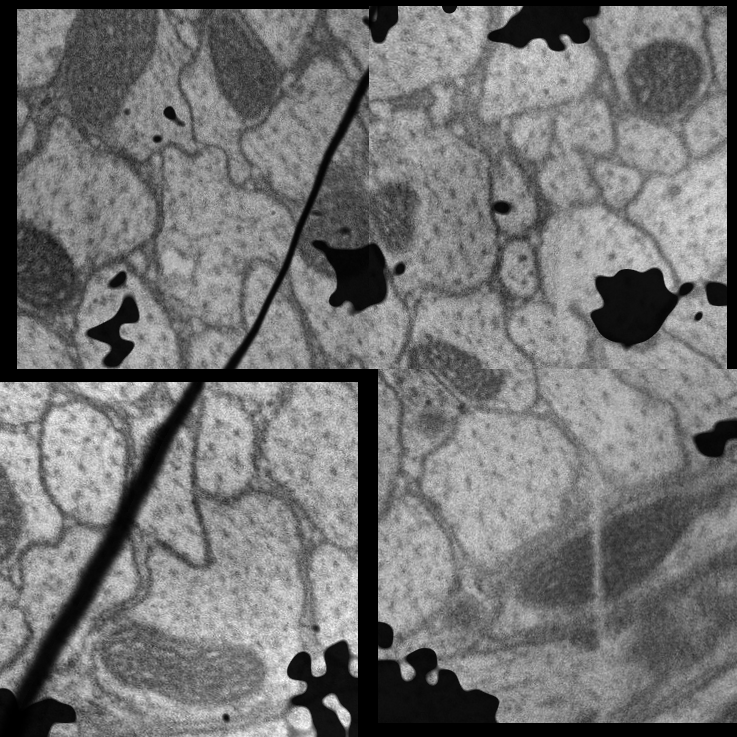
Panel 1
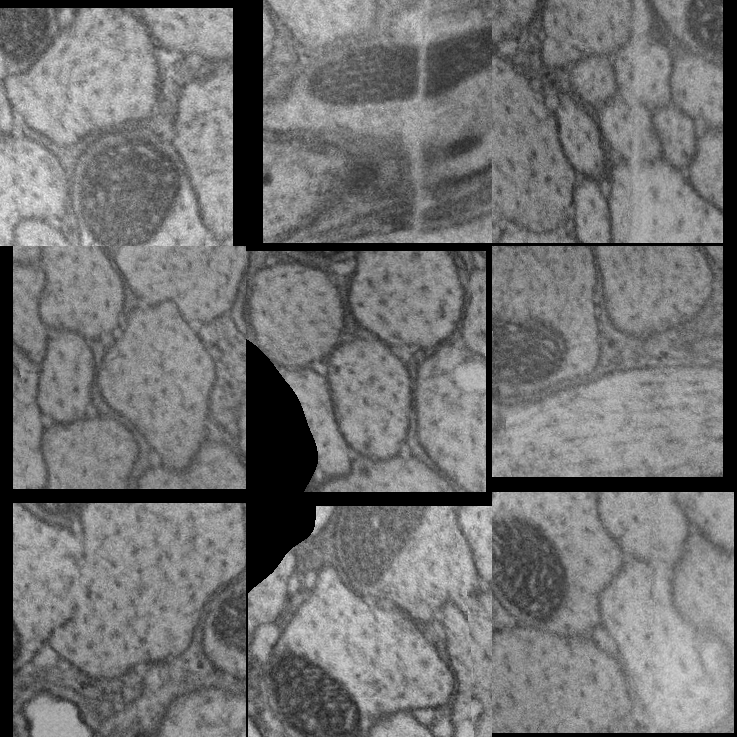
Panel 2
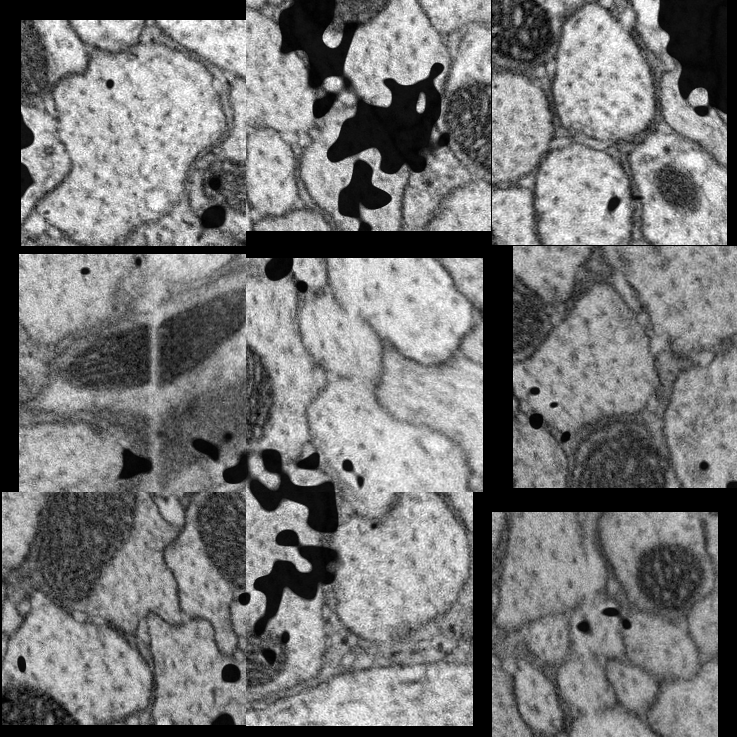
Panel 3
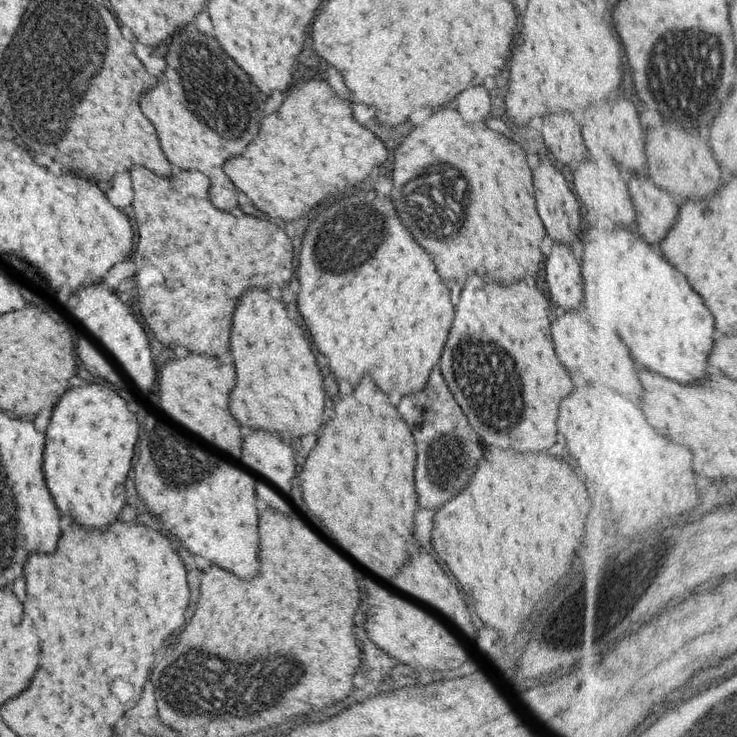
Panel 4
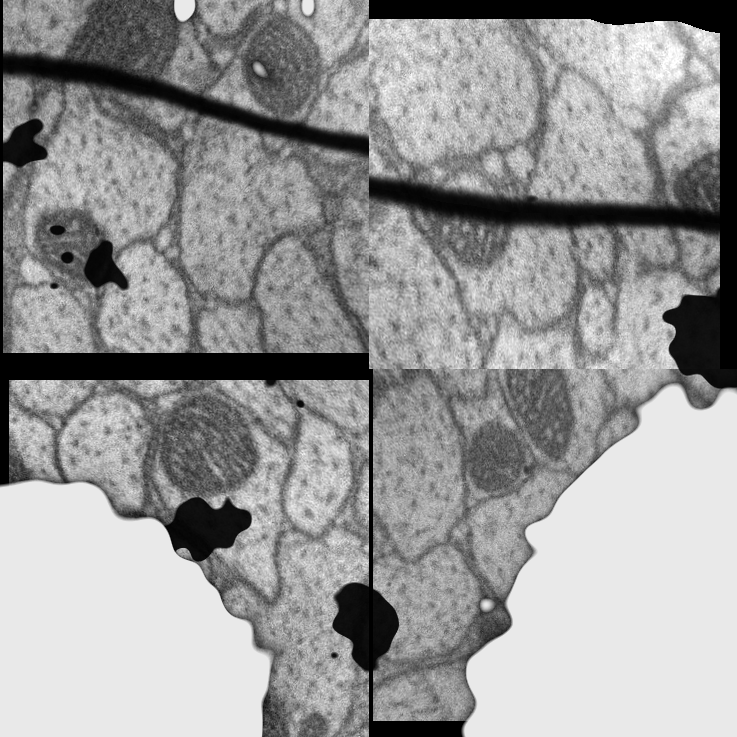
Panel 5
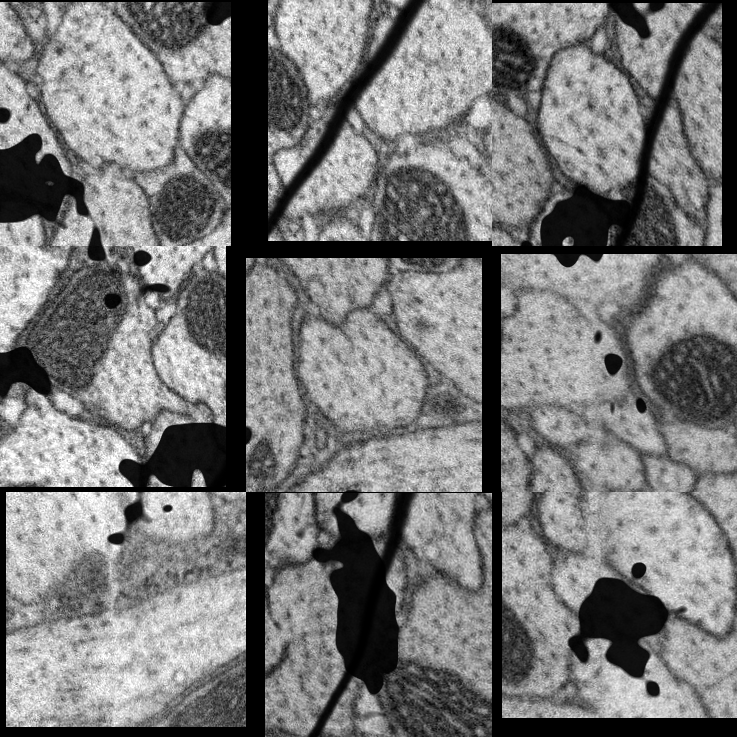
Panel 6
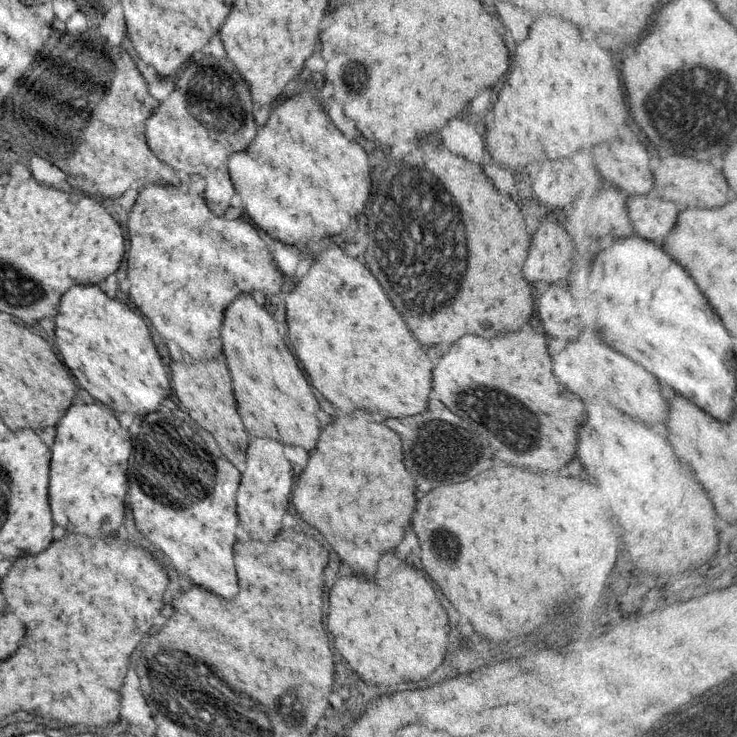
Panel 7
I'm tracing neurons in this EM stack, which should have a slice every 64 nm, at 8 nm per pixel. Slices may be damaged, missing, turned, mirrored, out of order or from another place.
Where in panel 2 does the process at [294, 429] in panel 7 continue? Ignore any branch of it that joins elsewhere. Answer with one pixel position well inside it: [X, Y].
[82, 292]

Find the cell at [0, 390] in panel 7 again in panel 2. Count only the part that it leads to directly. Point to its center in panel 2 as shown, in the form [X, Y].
[294, 316]

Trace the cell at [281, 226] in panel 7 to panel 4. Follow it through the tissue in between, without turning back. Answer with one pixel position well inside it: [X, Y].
[308, 152]

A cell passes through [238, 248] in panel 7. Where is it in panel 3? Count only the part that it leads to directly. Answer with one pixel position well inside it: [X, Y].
[199, 698]

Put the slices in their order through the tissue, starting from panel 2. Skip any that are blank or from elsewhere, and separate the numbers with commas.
2, 3, 1, 4, 5, 6, 7

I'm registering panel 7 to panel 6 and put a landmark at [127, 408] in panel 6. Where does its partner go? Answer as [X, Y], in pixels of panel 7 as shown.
[108, 173]

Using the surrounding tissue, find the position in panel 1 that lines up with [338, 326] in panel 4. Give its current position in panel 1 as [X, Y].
[329, 319]

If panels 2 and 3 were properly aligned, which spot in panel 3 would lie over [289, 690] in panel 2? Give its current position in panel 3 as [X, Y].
[12, 711]

